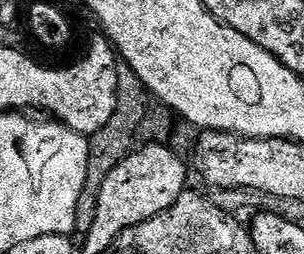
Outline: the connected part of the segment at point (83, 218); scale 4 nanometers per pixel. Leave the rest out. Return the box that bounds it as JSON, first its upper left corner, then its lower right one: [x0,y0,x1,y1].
[76,62,148,234]

